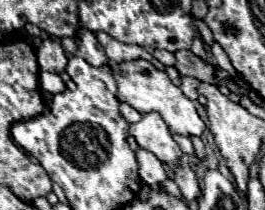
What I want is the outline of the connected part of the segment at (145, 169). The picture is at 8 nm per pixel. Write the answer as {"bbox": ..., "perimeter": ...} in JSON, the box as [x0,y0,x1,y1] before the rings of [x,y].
{"bbox":[137,149,167,187],"perimeter":[[[137,149],[137,163],[139,163],[139,177],[145,185],[161,187],[161,183],[167,179],[163,163],[153,153],[147,153],[147,149]]]}

